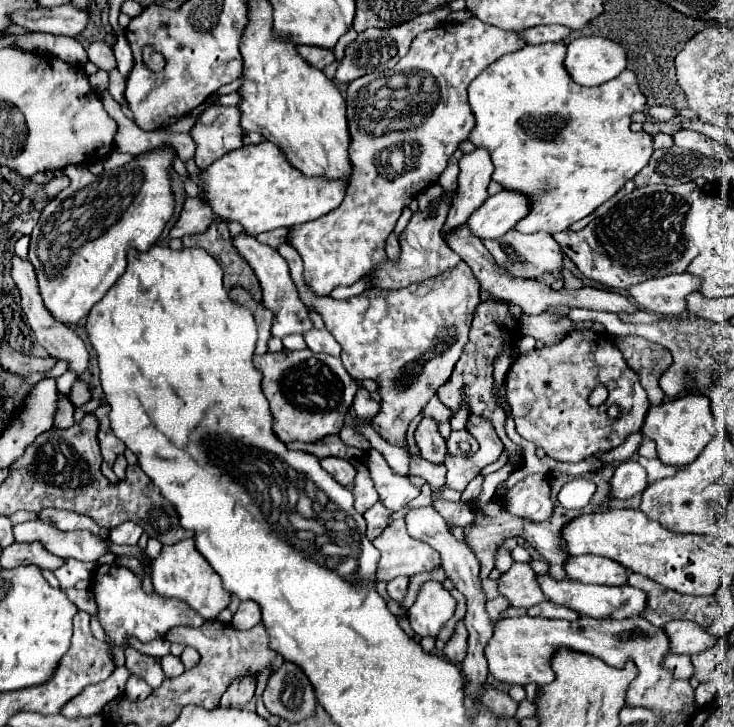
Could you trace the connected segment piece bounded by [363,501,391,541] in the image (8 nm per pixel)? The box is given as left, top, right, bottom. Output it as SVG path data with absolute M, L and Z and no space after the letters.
M377 501L377 503L363 515L365 521L367 521L367 537L369 537L371 541L383 533L383 529L387 527L389 515L391 515L391 511L385 509L381 501Z

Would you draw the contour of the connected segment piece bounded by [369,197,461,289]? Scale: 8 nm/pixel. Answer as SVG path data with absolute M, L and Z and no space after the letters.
M435 199L429 209L425 213L413 213L407 229L403 231L399 243L401 243L401 259L397 263L383 263L379 265L369 277L371 277L371 287L377 289L401 289L407 287L411 283L421 283L425 279L435 277L437 273L445 273L447 269L453 269L453 265L457 265L461 261L461 257L457 253L453 253L447 243L441 237L441 227L445 223L449 205L443 203L443 199Z

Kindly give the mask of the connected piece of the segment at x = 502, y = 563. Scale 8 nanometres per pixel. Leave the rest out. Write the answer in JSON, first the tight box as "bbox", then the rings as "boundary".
{"bbox":[495,546,512,573],"boundary":[[[504,546],[500,547],[496,555],[495,568],[504,573],[511,567],[512,563],[510,552]]]}

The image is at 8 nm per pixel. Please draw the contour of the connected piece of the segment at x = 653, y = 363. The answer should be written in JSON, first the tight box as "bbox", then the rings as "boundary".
{"bbox":[613,337,671,405],"boundary":[[[613,337],[613,339],[621,349],[625,361],[629,361],[633,369],[637,369],[637,375],[649,395],[651,405],[661,403],[665,393],[659,387],[659,377],[671,365],[669,349],[665,349],[663,345],[645,341],[641,337]]]}

